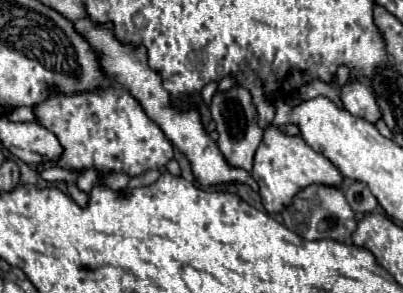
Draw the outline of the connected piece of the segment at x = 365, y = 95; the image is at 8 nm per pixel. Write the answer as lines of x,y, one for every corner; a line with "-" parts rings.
353,82
343,86
341,100
345,104
345,110
351,112
357,118
369,120
371,124
377,124
381,120
381,108
373,96
373,92
363,82

